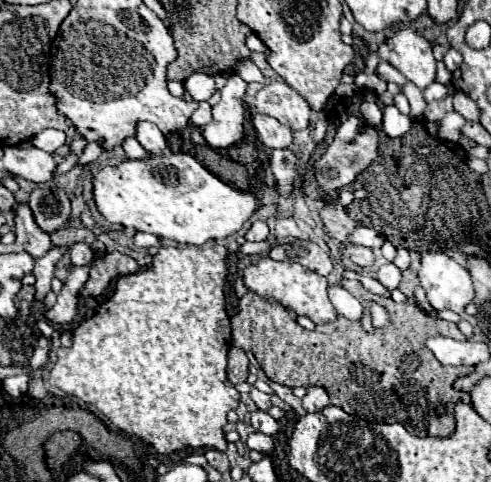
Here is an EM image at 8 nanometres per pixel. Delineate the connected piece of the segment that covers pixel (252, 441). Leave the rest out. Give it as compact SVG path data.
M252 433L252 435L248 437L248 447L250 447L250 449L256 449L256 451L260 451L260 453L268 453L268 451L272 451L274 443L272 443L272 439L270 439L268 435L264 435L264 433Z

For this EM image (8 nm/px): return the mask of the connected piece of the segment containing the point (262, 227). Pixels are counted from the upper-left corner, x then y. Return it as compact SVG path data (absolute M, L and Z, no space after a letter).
M254 221L252 227L246 231L246 241L266 241L270 235L266 221Z

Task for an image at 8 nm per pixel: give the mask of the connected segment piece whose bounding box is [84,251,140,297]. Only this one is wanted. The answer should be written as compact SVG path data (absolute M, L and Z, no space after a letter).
M118 251L112 253L106 253L100 261L94 261L92 263L92 269L90 269L90 279L86 281L84 289L98 297L106 287L108 283L114 279L114 277L120 277L120 275L130 275L130 273L136 273L140 267L136 261Z

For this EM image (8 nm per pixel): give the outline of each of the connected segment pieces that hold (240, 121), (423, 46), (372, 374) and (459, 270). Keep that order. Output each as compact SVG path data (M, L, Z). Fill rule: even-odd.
M236 73L222 87L222 99L212 107L212 121L200 127L200 133L214 149L224 149L238 143L244 135L244 103L242 97L246 93L246 81Z
M412 27L398 29L386 37L378 47L378 57L422 89L436 81L437 61L432 55L432 43Z
M342 279L342 287L348 289L362 305L364 305L364 315L360 321L350 321L346 317L336 317L332 323L322 323L316 325L314 331L304 329L302 325L296 323L296 319L276 301L268 301L260 297L254 291L248 291L240 299L240 311L232 317L232 345L252 351L264 373L268 375L270 381L286 385L286 387L308 387L308 385L320 385L328 391L330 403L340 405L346 413L358 415L366 419L366 413L370 409L370 415L376 423L402 423L408 433L416 437L448 437L456 431L456 419L454 419L454 407L458 401L470 403L470 397L466 391L456 389L456 379L470 375L474 367L446 367L442 365L426 347L424 341L426 337L444 333L444 323L442 330L436 327L437 318L433 318L416 305L410 303L394 303L384 297L376 297L370 291L362 287L360 281L352 279ZM376 301L380 303L388 315L390 323L382 329L376 329L370 319L370 303Z
M430 249L430 251L422 253L420 263L422 263L422 267L418 271L418 279L420 279L420 285L426 291L430 305L436 311L450 309L450 311L456 311L456 313L464 313L464 307L468 303L472 303L472 299L474 299L474 285L472 285L470 273L440 249Z

